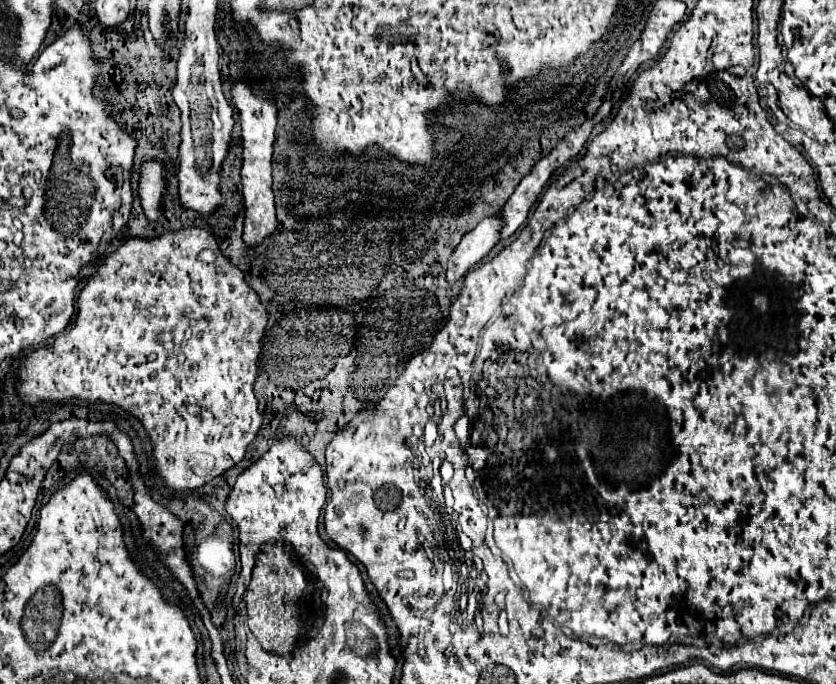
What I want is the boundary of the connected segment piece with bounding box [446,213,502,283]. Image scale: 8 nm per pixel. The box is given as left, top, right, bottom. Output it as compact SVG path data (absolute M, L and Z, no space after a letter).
M500 213L486 217L482 223L478 223L472 231L468 231L462 237L460 245L454 249L448 261L446 277L450 283L466 275L474 267L474 263L480 263L492 251L492 247L500 241L500 231L502 231L500 223L502 223Z

